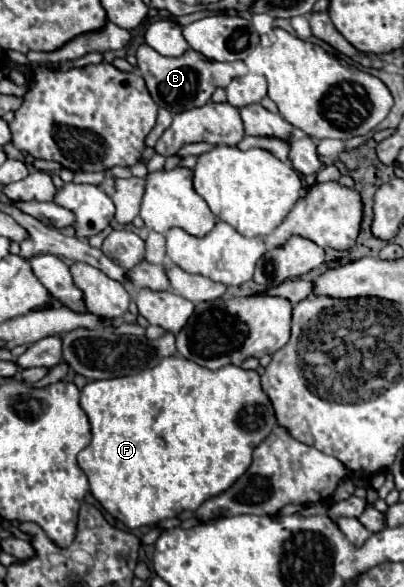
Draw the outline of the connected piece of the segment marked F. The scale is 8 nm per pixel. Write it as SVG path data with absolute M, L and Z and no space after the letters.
M167 356L155 368L147 368L147 370L143 370L139 374L133 374L133 376L121 376L121 378L111 378L111 380L89 382L81 390L81 408L89 416L93 438L91 438L91 444L77 454L77 464L87 474L89 484L91 484L91 492L101 502L101 506L111 516L115 516L119 522L123 522L129 528L155 526L157 522L161 522L165 518L173 518L173 516L181 514L183 510L197 510L205 500L209 500L209 498L225 492L239 476L243 476L247 472L247 468L251 464L253 450L269 436L269 432L277 424L271 400L261 390L259 374L255 370L243 370L239 366L233 366L233 364L223 366L219 370L209 370L205 366L195 364L193 360L183 358L183 356Z

